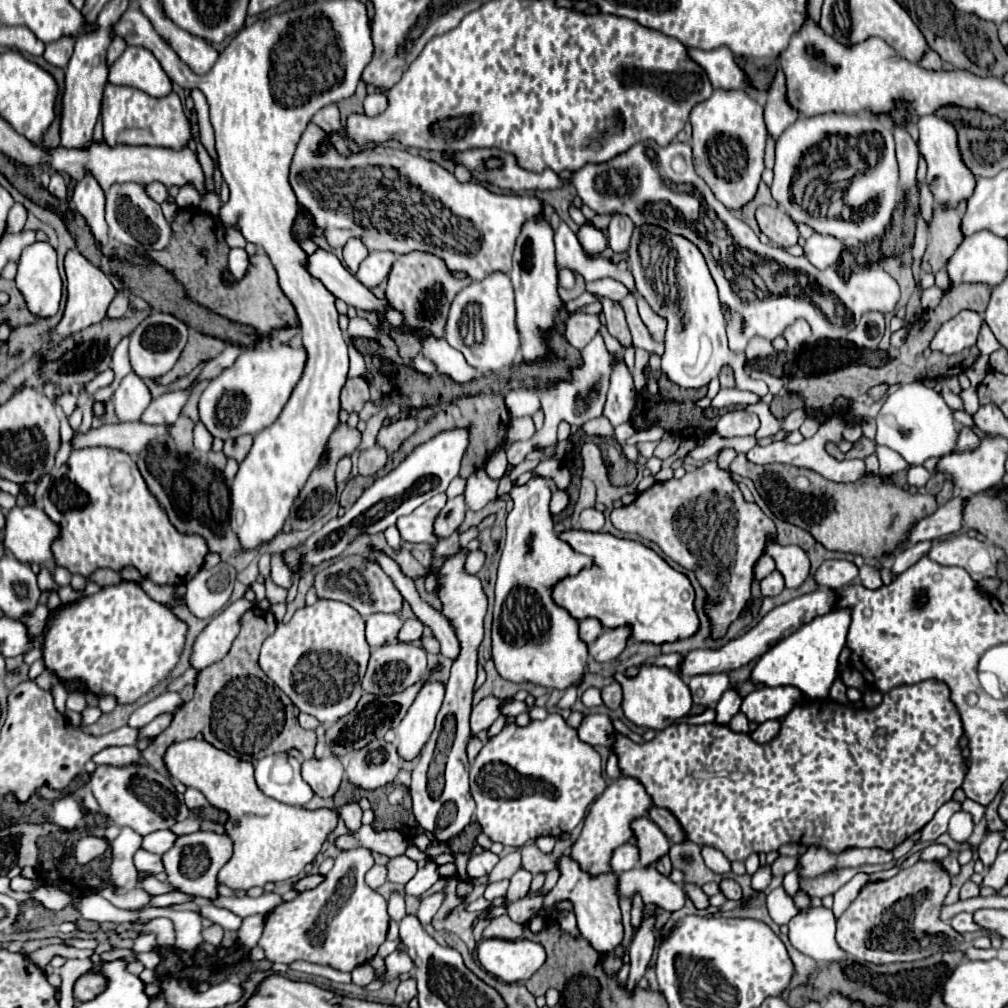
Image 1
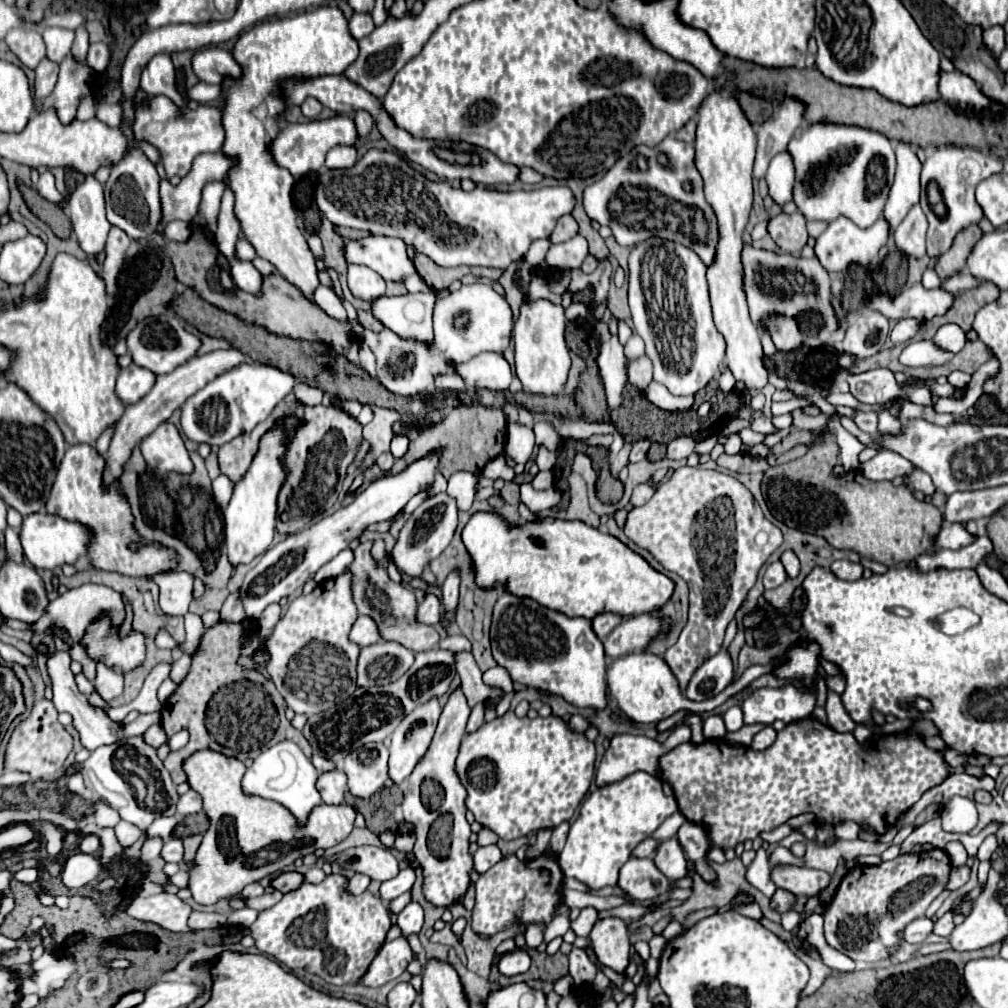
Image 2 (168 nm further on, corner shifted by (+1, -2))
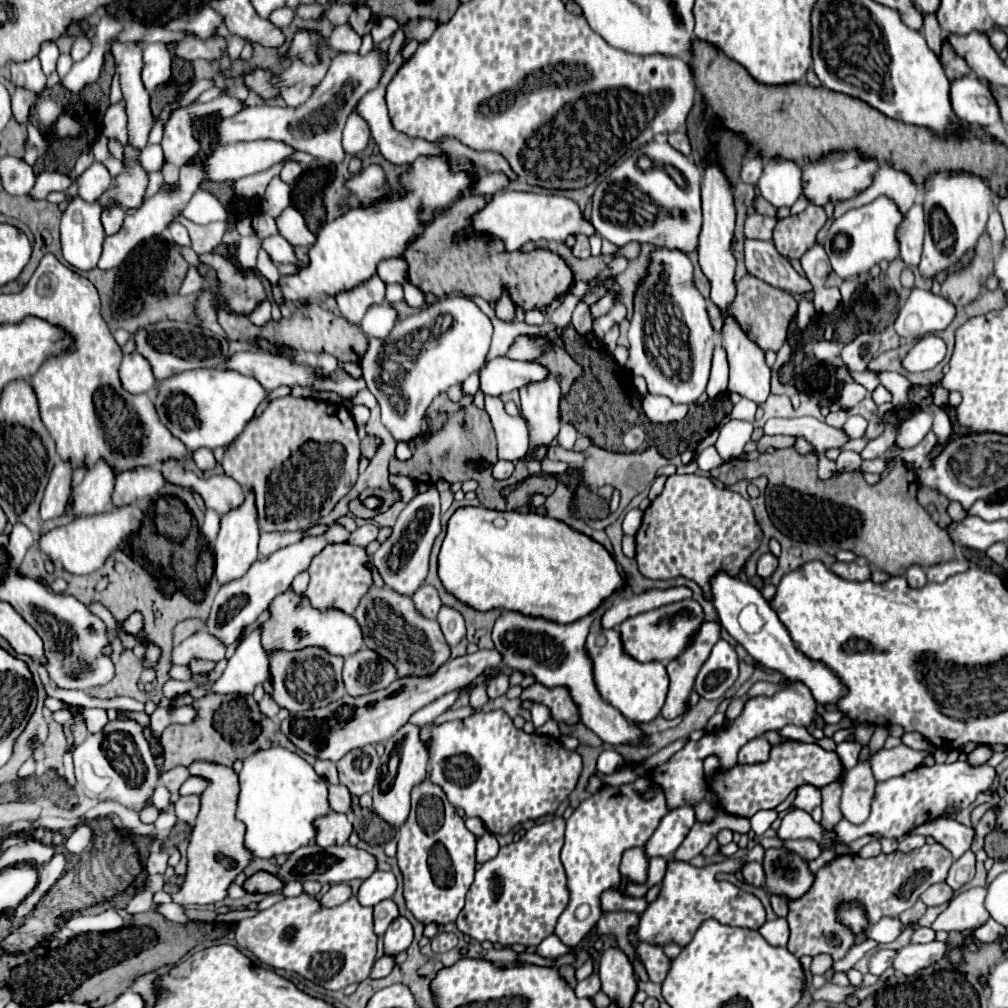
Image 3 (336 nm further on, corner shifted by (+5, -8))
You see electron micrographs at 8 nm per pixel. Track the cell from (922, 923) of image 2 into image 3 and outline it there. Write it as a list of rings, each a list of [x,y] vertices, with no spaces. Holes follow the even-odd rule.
[[[889,948],[879,950],[879,952],[869,960],[869,972],[881,976],[881,974],[883,974],[891,964],[893,964],[895,954],[897,954],[897,952],[895,952],[895,950],[889,950]]]

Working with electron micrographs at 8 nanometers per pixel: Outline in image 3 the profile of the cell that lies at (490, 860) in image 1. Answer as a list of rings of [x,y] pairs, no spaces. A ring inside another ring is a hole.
[[[485,832],[479,840],[477,840],[477,862],[485,864],[491,858],[495,858],[499,852],[499,844],[497,838],[491,832]]]

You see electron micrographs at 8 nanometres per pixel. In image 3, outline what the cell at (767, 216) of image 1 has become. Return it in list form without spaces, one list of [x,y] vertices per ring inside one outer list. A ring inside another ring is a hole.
[[[809,204],[797,216],[779,220],[773,230],[773,242],[777,252],[789,260],[801,258],[803,252],[815,244],[815,236],[825,226],[825,222],[825,210],[813,208],[813,204]]]

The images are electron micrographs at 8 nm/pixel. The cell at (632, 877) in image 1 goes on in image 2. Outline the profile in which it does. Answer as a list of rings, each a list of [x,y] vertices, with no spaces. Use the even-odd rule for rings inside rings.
[[[629,858],[619,874],[619,886],[637,902],[653,898],[669,888],[669,880],[651,858]]]

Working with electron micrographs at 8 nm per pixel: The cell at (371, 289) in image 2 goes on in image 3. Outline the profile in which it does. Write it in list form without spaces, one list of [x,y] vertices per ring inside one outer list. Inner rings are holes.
[[[375,274],[369,280],[353,286],[351,290],[343,290],[337,294],[337,304],[345,320],[351,324],[359,324],[365,312],[371,306],[377,306],[385,300],[385,282]]]

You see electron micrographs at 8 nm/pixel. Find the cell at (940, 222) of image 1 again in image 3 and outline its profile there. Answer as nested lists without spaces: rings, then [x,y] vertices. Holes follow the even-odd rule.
[[[987,232],[981,234],[975,256],[963,270],[947,274],[945,282],[941,284],[941,296],[945,296],[955,308],[961,308],[969,302],[973,302],[981,294],[981,286],[987,276],[991,276],[993,270],[993,250],[991,250],[991,238]]]

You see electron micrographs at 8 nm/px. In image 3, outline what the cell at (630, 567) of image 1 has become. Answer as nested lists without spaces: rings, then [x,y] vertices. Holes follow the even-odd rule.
[[[459,508],[449,524],[439,552],[439,578],[447,592],[477,610],[501,608],[529,616],[541,616],[559,624],[577,622],[603,606],[611,594],[627,588],[627,578],[619,572],[615,558],[593,538],[541,514],[497,512],[489,508]]]

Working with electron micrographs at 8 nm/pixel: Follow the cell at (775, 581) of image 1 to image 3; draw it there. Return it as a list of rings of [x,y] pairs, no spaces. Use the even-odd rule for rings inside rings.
[[[773,554],[761,556],[761,560],[757,562],[757,574],[759,574],[763,580],[767,580],[767,578],[773,576],[775,570],[777,570],[777,558],[775,558]]]

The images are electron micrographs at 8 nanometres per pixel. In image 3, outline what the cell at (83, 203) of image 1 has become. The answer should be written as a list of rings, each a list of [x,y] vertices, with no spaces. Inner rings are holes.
[[[73,198],[61,218],[63,256],[75,270],[91,270],[97,266],[105,240],[101,224],[101,204]]]

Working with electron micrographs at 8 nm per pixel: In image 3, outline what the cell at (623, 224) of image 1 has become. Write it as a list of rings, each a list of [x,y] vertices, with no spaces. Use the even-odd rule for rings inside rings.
[[[579,302],[579,304],[575,306],[575,310],[573,310],[573,320],[571,320],[571,324],[575,326],[575,330],[581,332],[581,334],[587,334],[587,332],[593,328],[593,322],[595,322],[595,318],[591,316],[589,304]]]

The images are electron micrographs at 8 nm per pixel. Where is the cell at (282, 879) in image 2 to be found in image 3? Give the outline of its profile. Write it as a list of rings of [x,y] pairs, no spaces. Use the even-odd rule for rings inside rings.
[[[257,872],[255,876],[251,876],[247,882],[245,882],[245,890],[249,894],[255,894],[255,892],[261,892],[261,894],[271,894],[271,892],[279,892],[283,888],[283,880],[279,880],[277,876],[269,874],[269,872]]]

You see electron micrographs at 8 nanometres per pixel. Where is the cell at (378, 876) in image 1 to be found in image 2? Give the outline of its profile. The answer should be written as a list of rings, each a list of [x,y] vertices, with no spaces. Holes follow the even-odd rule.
[[[351,874],[349,876],[349,884],[347,884],[347,892],[349,894],[361,894],[367,890],[371,878],[365,876],[365,874]]]

